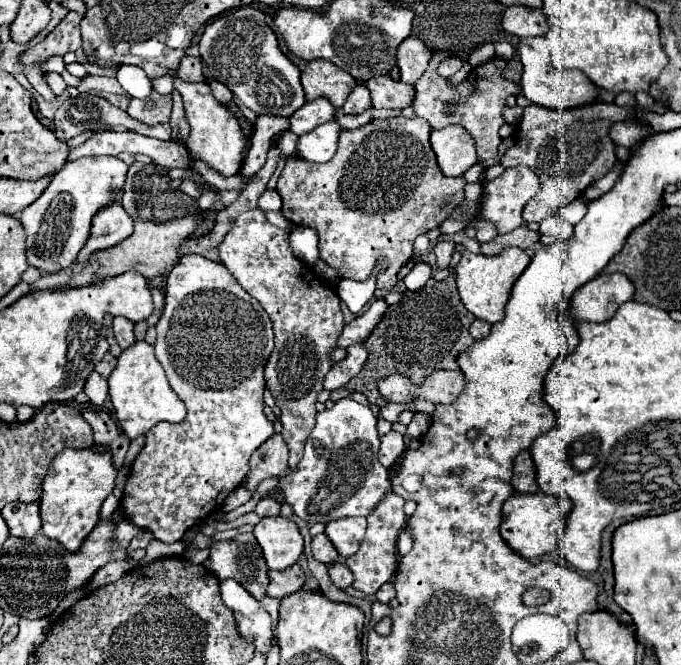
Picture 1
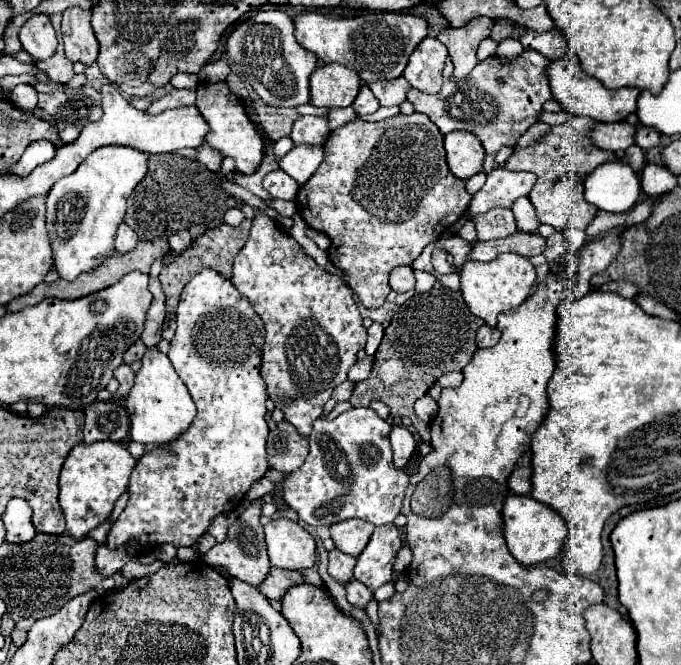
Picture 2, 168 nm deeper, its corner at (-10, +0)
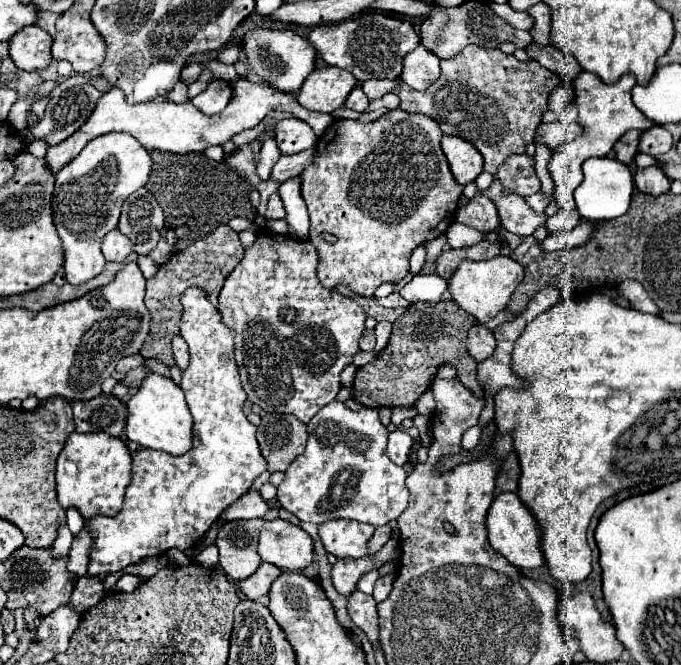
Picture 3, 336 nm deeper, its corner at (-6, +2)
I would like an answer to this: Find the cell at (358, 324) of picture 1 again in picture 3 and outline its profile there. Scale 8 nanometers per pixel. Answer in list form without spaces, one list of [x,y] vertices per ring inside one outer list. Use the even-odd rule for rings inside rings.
[[[378,322],[376,328],[374,328],[374,334],[376,334],[376,348],[374,348],[374,354],[380,354],[382,348],[386,346],[388,338],[390,338],[390,330],[392,330],[392,324],[390,322]]]

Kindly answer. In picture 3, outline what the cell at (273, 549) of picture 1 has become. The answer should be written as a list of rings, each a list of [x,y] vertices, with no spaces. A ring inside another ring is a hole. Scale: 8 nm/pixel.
[[[286,520],[264,522],[260,530],[258,554],[282,570],[304,570],[312,564],[312,538],[300,526]]]

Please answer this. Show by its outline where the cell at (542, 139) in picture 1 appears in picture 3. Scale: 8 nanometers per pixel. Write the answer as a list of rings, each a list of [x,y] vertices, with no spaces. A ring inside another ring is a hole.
[[[512,154],[498,166],[498,180],[506,190],[520,194],[522,198],[532,196],[540,190],[540,180],[534,170],[534,158],[526,154]]]

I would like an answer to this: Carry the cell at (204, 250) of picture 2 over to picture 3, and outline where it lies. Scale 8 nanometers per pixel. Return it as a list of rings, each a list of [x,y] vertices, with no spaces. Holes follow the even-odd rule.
[[[218,226],[212,234],[200,238],[198,242],[190,244],[186,250],[176,252],[166,264],[160,266],[160,270],[156,272],[156,276],[152,276],[146,284],[146,306],[150,310],[150,334],[140,350],[140,354],[144,358],[158,358],[162,360],[166,366],[174,364],[172,358],[172,336],[178,334],[178,320],[182,314],[182,306],[180,306],[180,294],[188,288],[188,286],[200,286],[208,292],[208,296],[218,302],[218,294],[220,288],[224,284],[224,278],[234,270],[234,266],[240,262],[240,258],[244,256],[244,248],[240,242],[238,232],[234,232],[230,226]]]

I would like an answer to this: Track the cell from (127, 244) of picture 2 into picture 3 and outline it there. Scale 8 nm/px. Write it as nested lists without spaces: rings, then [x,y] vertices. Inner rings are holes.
[[[112,230],[102,242],[102,252],[108,262],[122,262],[132,252],[132,242],[120,230]]]

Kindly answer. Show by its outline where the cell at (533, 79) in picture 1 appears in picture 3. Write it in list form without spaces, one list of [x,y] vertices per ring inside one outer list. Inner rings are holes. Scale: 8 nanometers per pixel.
[[[582,72],[578,74],[578,78],[574,80],[574,92],[578,98],[578,124],[584,126],[584,134],[580,138],[576,138],[570,144],[564,144],[562,148],[558,148],[552,154],[552,160],[548,164],[550,176],[554,180],[554,194],[558,200],[560,210],[554,214],[554,230],[552,232],[560,232],[560,230],[572,230],[572,226],[576,226],[576,222],[580,220],[580,214],[576,210],[576,202],[574,202],[574,190],[580,186],[582,182],[582,162],[586,158],[592,156],[606,156],[614,142],[628,130],[646,130],[650,126],[654,126],[652,122],[648,122],[648,118],[644,118],[644,114],[640,114],[640,110],[634,106],[630,90],[636,84],[636,78],[632,78],[632,74],[622,76],[620,82],[616,84],[604,84],[600,82],[600,78],[596,78],[590,72]]]

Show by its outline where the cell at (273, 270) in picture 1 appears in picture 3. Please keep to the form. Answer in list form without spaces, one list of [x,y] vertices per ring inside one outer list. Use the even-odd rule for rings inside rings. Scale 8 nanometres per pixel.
[[[260,230],[256,234],[256,240],[244,250],[244,258],[240,260],[240,264],[226,276],[222,292],[218,296],[220,302],[220,312],[224,318],[224,324],[232,326],[236,332],[236,362],[238,362],[238,370],[240,370],[240,378],[242,378],[242,386],[248,394],[248,400],[252,404],[258,404],[262,410],[266,412],[278,412],[278,414],[294,414],[300,422],[308,422],[322,406],[326,406],[328,402],[332,402],[340,390],[340,372],[344,366],[348,366],[354,358],[354,354],[360,350],[358,342],[360,336],[364,332],[364,310],[348,296],[342,296],[338,290],[328,290],[322,286],[320,278],[318,278],[318,252],[316,248],[308,242],[308,240],[296,240],[292,236],[280,236],[268,230]]]

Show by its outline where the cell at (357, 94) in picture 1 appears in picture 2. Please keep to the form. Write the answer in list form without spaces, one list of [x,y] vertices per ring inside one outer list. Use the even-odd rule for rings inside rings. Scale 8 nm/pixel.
[[[366,84],[360,88],[360,92],[358,92],[358,96],[356,96],[356,100],[354,100],[352,106],[354,106],[354,110],[356,110],[360,116],[372,114],[372,112],[376,112],[376,110],[380,108],[376,96],[372,94],[372,90],[370,90]]]

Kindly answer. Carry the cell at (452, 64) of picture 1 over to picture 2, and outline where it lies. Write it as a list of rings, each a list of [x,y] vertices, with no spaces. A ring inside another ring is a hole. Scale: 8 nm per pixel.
[[[476,18],[472,20],[468,26],[464,28],[446,28],[446,32],[440,32],[438,40],[448,48],[450,58],[454,62],[454,78],[462,80],[464,76],[468,76],[468,72],[472,72],[472,68],[476,66],[476,50],[478,44],[490,36],[494,26],[492,18]]]

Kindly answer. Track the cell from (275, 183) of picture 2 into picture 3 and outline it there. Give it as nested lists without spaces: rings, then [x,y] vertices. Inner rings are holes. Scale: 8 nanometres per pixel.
[[[312,148],[312,150],[304,150],[304,152],[300,152],[300,154],[282,156],[282,158],[274,164],[274,168],[272,168],[272,172],[270,172],[270,180],[284,182],[284,180],[288,180],[288,178],[292,178],[292,176],[298,176],[298,174],[312,162],[314,152],[316,152],[316,150]]]

